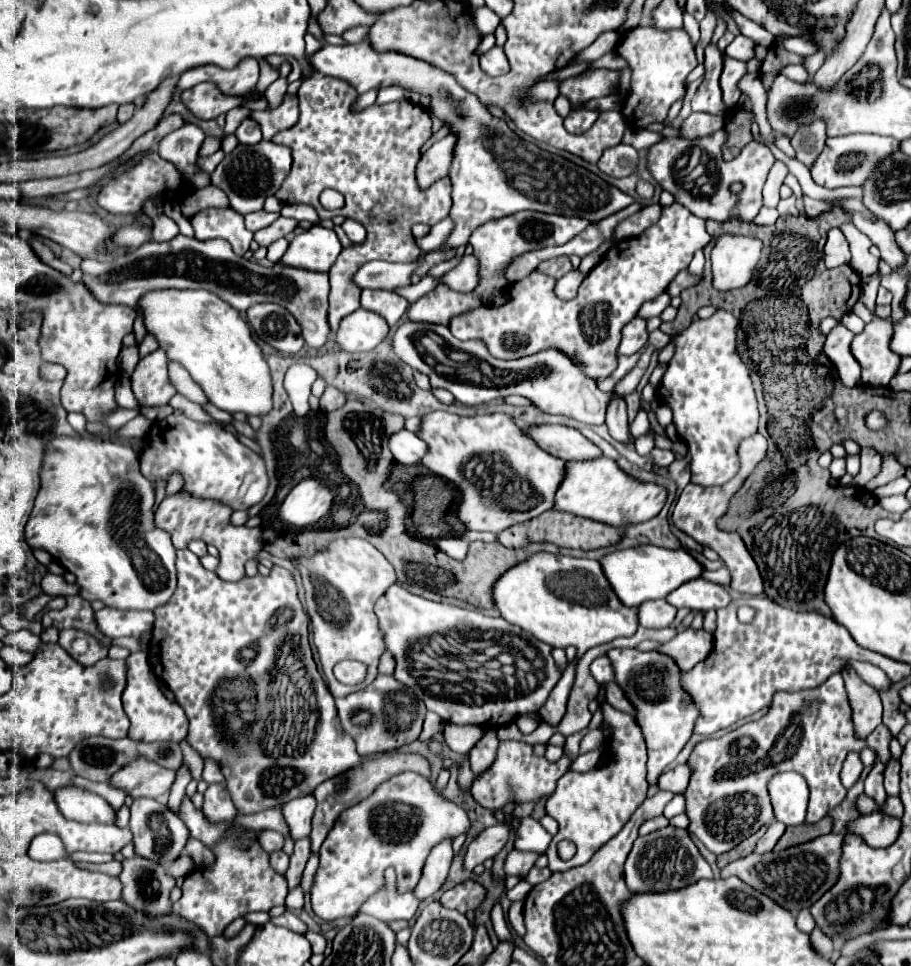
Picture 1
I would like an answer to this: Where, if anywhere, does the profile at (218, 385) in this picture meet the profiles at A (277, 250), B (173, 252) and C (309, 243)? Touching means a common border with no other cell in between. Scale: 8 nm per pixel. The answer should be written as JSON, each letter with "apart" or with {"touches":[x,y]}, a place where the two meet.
{"A":"apart","B":{"touches":[185,289]},"C":"apart"}

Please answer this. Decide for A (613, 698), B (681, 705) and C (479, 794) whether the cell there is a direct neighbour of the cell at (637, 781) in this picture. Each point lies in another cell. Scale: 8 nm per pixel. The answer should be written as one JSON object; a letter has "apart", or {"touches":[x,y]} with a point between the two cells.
{"A":{"touches":[620,710]},"B":{"touches":[645,750]},"C":{"touches":[556,783]}}

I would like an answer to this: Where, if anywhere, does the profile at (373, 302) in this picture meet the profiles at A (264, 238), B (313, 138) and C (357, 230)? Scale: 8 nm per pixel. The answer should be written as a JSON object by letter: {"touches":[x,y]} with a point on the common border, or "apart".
{"A":"apart","B":{"touches":[359,297]},"C":"apart"}

